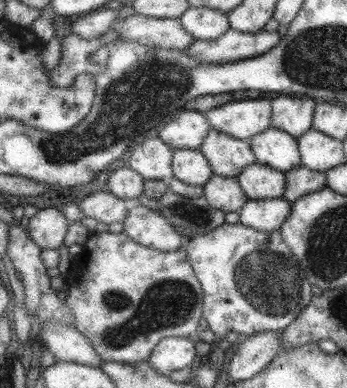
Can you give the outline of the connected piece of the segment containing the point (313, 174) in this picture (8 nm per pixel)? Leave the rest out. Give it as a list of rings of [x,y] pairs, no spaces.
[[[302,165],[284,172],[285,189],[281,196],[293,203],[297,198],[325,187],[325,172],[318,172]]]

